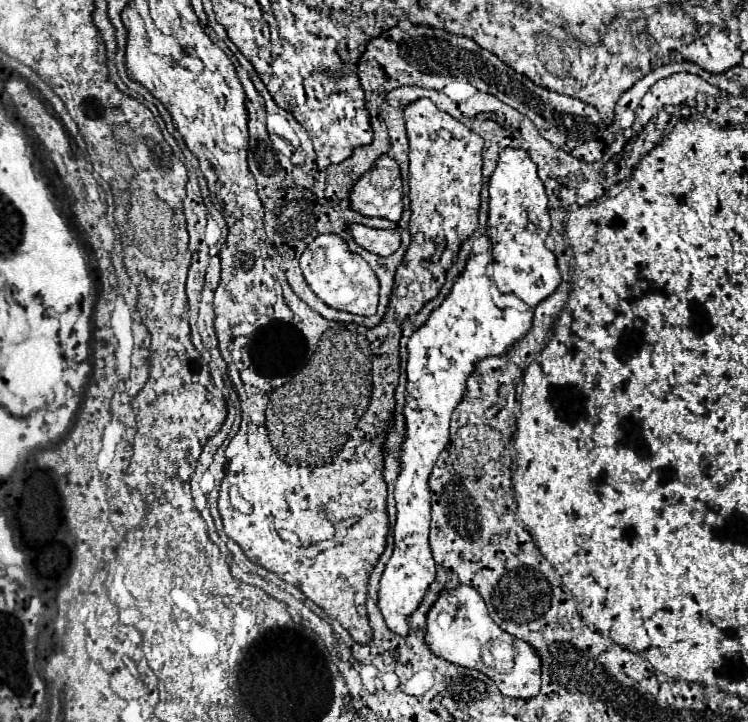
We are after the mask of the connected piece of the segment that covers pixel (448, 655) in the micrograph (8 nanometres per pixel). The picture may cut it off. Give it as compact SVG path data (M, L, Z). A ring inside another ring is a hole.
M463 585L455 591L443 591L439 595L427 615L425 641L437 657L489 675L489 679L493 679L499 691L507 697L529 699L537 695L541 687L541 659L537 659L537 651L533 651L529 643L501 631L489 617L483 597L473 587Z

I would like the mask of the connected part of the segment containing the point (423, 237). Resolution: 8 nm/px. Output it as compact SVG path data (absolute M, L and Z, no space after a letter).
M431 99L411 103L405 109L405 123L410 147L409 231L413 239L405 253L405 261L397 267L395 293L389 297L385 317L369 331L365 327L365 339L369 339L369 363L383 363L385 355L399 351L399 333L405 317L414 315L429 299L439 295L449 263L453 263L461 243L477 229L477 211L481 203L483 139L449 113L439 111Z

